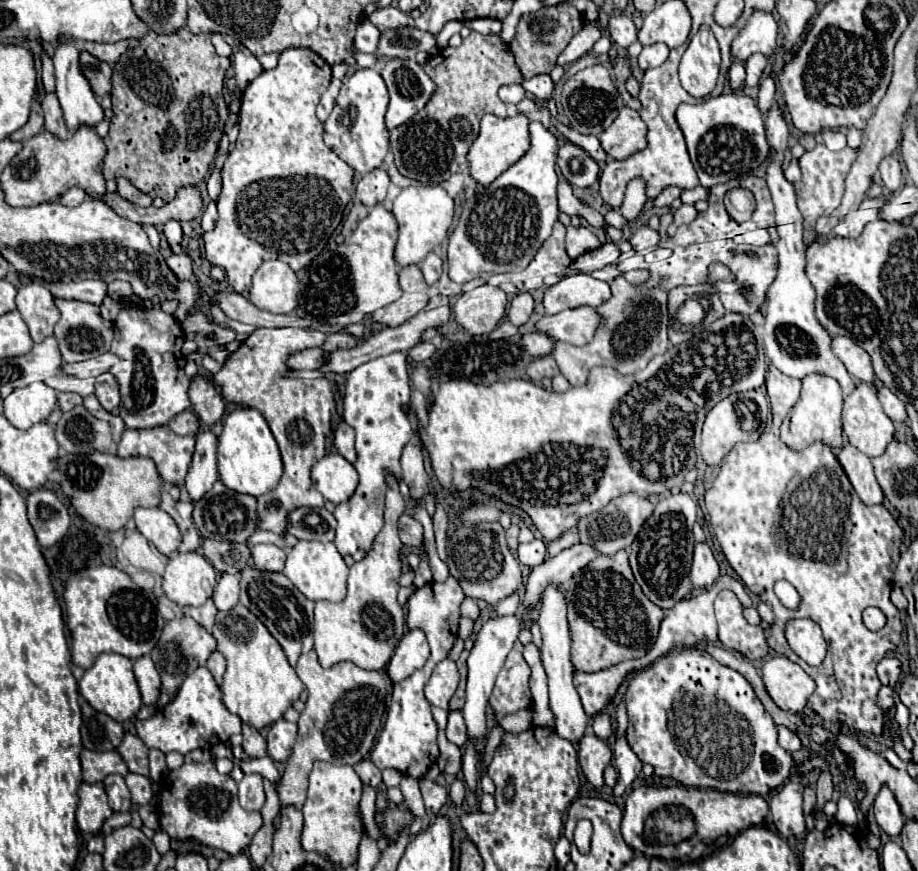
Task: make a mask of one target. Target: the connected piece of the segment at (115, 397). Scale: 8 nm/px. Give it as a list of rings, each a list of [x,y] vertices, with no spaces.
[[[111,374],[97,376],[95,396],[97,396],[97,400],[101,402],[101,406],[107,412],[115,412],[117,406],[119,406],[119,386],[117,386],[117,380]]]

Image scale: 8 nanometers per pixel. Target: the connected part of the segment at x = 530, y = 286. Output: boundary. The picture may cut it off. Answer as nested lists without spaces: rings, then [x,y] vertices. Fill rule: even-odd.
[[[557,222],[553,226],[553,234],[543,242],[531,264],[523,272],[511,272],[511,274],[493,274],[487,282],[491,286],[499,286],[503,282],[515,284],[521,292],[525,290],[537,290],[543,286],[543,280],[551,274],[559,274],[565,268],[569,268],[573,260],[569,258],[565,250],[565,226]]]

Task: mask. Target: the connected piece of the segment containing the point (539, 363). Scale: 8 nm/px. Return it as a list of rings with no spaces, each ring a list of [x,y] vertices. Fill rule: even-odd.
[[[541,356],[541,358],[535,358],[529,368],[527,368],[527,376],[533,380],[533,382],[541,382],[545,376],[553,378],[557,374],[557,364],[553,360],[553,356]]]

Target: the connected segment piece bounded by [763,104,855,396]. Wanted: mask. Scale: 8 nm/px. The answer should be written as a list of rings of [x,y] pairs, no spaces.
[[[773,104],[771,112],[765,116],[765,126],[767,126],[767,142],[771,146],[771,162],[767,164],[765,180],[775,204],[775,214],[777,214],[777,232],[779,232],[779,272],[775,282],[771,284],[767,292],[767,310],[765,310],[765,324],[763,324],[763,344],[765,344],[765,354],[769,362],[781,370],[783,374],[791,378],[803,380],[809,374],[819,374],[819,376],[831,376],[835,378],[843,394],[853,392],[853,380],[849,372],[845,370],[843,362],[837,358],[833,352],[833,338],[831,334],[819,324],[815,318],[813,310],[813,298],[815,290],[805,274],[805,242],[803,242],[803,218],[797,208],[797,196],[793,184],[785,178],[783,174],[783,160],[785,160],[785,150],[787,150],[787,138],[789,130],[787,124],[781,116],[781,110],[777,104]]]

